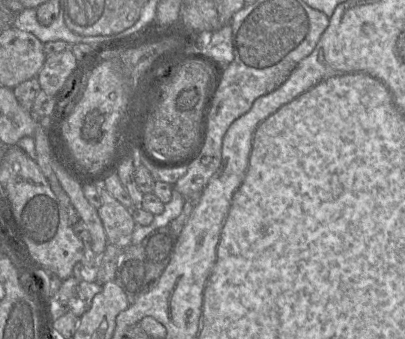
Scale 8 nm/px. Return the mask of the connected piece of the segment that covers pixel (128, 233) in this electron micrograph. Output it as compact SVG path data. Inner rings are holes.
M104 187L100 189L101 207L97 213L102 221L108 244L119 248L131 245L135 222L131 212L118 202Z

